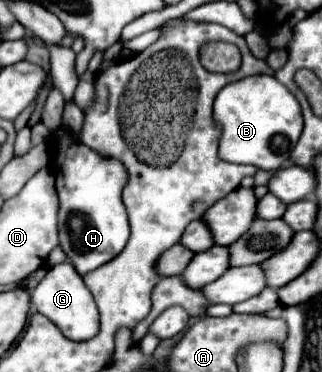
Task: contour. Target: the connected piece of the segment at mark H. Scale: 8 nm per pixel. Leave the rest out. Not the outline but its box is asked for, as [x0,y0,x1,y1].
[49,131,129,275]

